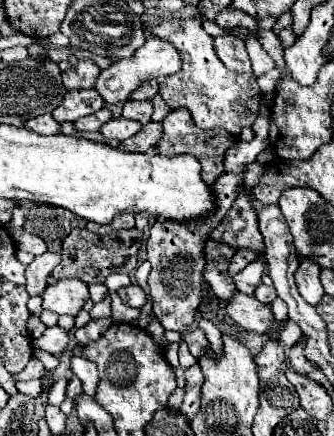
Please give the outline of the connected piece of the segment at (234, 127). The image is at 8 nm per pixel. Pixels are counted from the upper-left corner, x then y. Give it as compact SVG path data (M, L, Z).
M143 17L145 29L151 31L155 37L171 41L183 59L183 65L177 73L169 75L165 83L159 85L159 95L165 99L169 109L187 109L201 129L225 129L231 135L239 137L243 127L251 127L259 115L261 105L261 89L257 77L253 73L235 73L229 71L217 53L213 51L213 37L205 33L201 27L201 19L173 19L163 21L157 17Z

